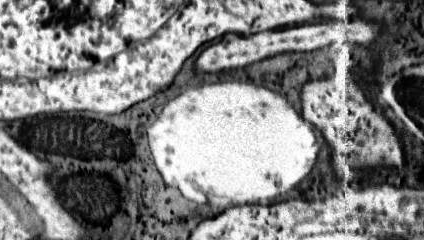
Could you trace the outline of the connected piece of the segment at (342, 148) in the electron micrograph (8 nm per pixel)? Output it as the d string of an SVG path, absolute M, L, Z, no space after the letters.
M340 76L306 82L302 92L302 116L322 130L326 142L334 150L334 160L338 154L350 156L352 168L370 168L370 166L400 166L404 164L404 152L400 140L394 136L390 122L380 116L372 104L366 100L362 90L352 82Z

